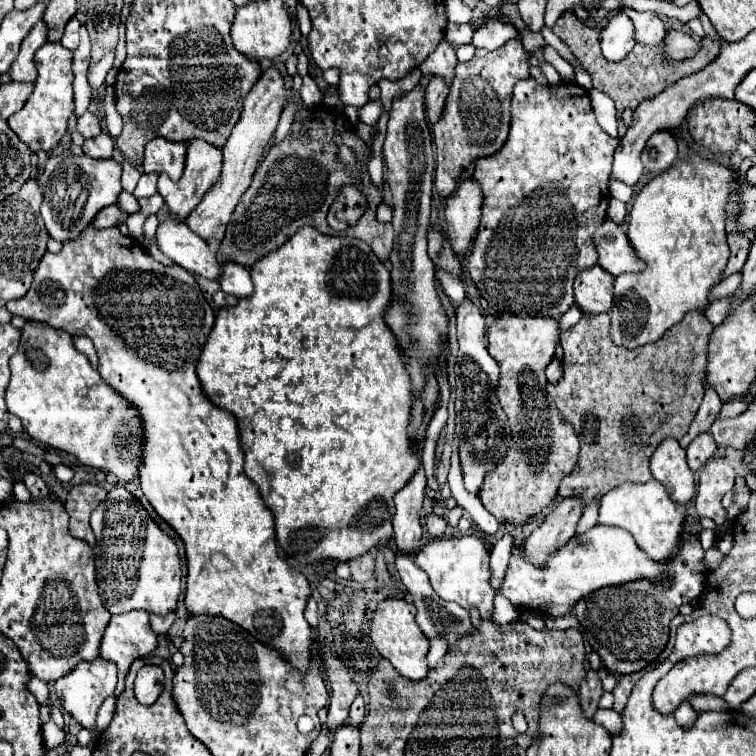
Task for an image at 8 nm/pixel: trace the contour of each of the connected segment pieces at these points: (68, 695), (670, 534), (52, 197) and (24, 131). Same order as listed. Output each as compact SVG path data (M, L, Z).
M96 657L94 661L82 661L78 663L70 673L66 673L66 677L60 677L56 683L56 695L58 699L62 701L64 709L86 729L90 729L94 735L96 733L96 713L98 713L98 707L102 705L102 701L110 695L114 695L114 689L116 689L116 665L102 659L102 657Z
M656 479L648 483L622 483L614 489L610 489L602 497L600 505L600 517L598 523L606 525L616 525L632 533L636 545L654 561L666 561L672 557L680 545L680 533L682 533L682 523L686 521L686 509L674 503L662 483Z
M70 155L60 165L56 165L48 183L44 185L44 203L40 209L48 233L62 243L78 237L102 207L116 203L116 197L122 191L120 175L122 165L116 159L98 161L86 155Z
M46 43L36 51L34 63L38 69L38 79L34 83L34 91L28 97L28 101L24 103L24 107L8 119L8 125L36 153L40 149L44 149L44 151L54 149L68 129L68 119L74 111L72 51L62 47L60 43Z

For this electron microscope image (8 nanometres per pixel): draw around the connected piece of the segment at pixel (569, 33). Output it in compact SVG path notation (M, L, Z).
M566 11L556 25L552 27L552 31L570 47L570 51L574 53L574 57L586 67L586 71L590 71L592 75L592 85L600 91L606 91L618 109L618 115L622 115L624 109L636 109L638 103L642 99L648 99L660 91L664 91L668 85L672 85L674 81L678 81L684 75L692 75L700 69L704 69L708 63L712 63L720 51L718 43L714 43L710 37L704 37L704 45L702 49L692 57L692 59L684 59L684 61L668 61L664 57L664 41L662 45L634 45L634 49L624 57L624 61L612 63L606 61L600 53L600 27L588 27L584 25L572 11Z

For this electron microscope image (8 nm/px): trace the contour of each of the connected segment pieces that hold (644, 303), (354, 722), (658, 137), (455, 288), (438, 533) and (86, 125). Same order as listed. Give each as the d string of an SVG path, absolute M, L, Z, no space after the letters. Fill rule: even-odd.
M688 147L688 157L678 159L664 175L656 175L636 195L628 221L628 239L648 267L642 273L615 278L610 333L616 345L634 349L658 341L686 311L706 309L708 291L720 281L730 257L724 225L730 185L736 177L740 177L738 169L704 159ZM700 161L710 165L710 173L696 169Z
M358 695L356 699L354 699L354 703L352 703L352 707L350 707L350 725L352 727L360 727L360 723L362 723L362 719L364 719L364 701L362 701L362 697Z
M658 131L648 139L648 149L642 153L648 171L666 171L678 157L678 147L670 131Z
M436 268L436 271L436 278L440 281L444 293L455 303L461 303L466 297L463 281L443 269Z
M428 515L426 517L426 527L428 527L428 533L438 539L444 535L446 531L446 519L444 517L438 517L438 515Z
M86 111L82 117L78 117L78 131L84 137L96 137L102 133L102 121L98 115Z

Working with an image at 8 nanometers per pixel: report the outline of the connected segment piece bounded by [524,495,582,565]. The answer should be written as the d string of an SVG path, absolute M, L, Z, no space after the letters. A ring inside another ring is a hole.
M564 497L546 515L542 525L538 525L532 535L524 541L524 549L530 561L540 565L548 553L566 545L576 533L576 525L582 515L582 497Z

